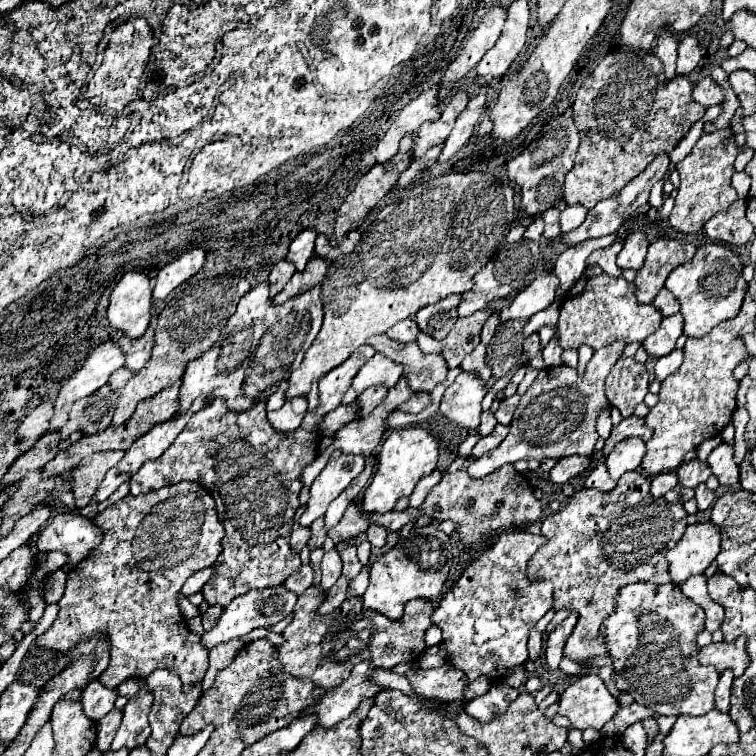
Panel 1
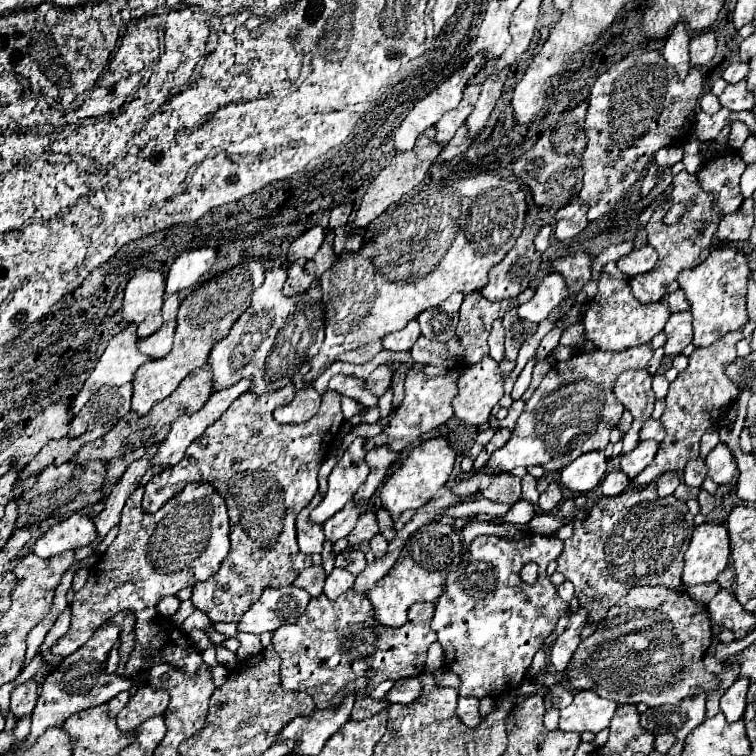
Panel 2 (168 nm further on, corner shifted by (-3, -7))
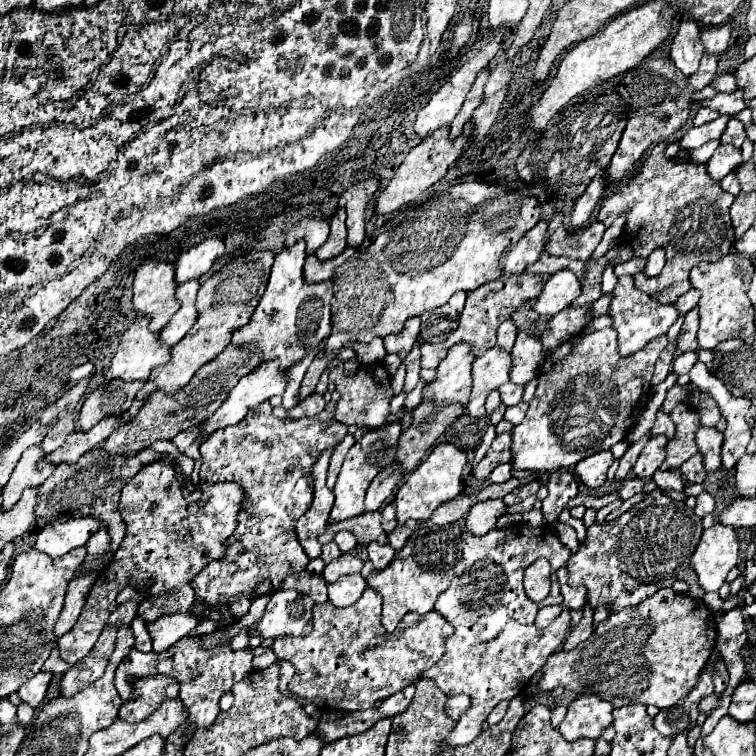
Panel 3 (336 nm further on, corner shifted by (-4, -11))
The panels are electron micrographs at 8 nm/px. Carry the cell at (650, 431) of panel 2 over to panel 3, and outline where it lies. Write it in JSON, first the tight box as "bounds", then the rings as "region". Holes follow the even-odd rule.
{"bounds":[650,411,674,439],"region":[[[658,411],[656,423],[654,423],[654,427],[652,427],[650,433],[652,433],[652,435],[666,435],[668,439],[672,439],[672,435],[674,435],[674,423],[670,421],[670,415]]]}

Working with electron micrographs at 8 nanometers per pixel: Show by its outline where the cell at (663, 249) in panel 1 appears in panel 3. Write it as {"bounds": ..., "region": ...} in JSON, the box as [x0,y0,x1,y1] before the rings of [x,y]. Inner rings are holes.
{"bounds":[598,145,734,303],"region":[[[656,145],[652,153],[644,159],[638,173],[630,179],[630,183],[624,185],[620,191],[612,193],[600,205],[598,221],[610,227],[612,221],[628,209],[628,219],[622,235],[628,240],[623,240],[622,243],[646,241],[660,243],[666,249],[666,265],[662,273],[656,277],[636,275],[634,285],[638,291],[648,293],[652,299],[660,303],[674,303],[692,287],[688,281],[690,269],[700,261],[722,259],[734,243],[732,223],[728,215],[734,195],[722,191],[720,185],[714,179],[710,179],[706,165],[666,159],[664,149],[666,145]]]}

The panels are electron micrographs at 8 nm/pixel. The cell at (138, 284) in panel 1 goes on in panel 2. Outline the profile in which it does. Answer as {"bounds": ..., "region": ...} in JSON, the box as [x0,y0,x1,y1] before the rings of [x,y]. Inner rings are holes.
{"bounds":[123,269,165,335],"region":[[[137,269],[129,279],[123,299],[123,319],[137,325],[137,335],[153,335],[163,319],[161,305],[165,295],[165,275],[161,271]]]}

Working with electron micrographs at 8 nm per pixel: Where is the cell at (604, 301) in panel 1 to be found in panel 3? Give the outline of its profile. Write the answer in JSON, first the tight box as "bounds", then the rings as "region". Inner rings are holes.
{"bounds":[608,275,678,357],"region":[[[628,275],[618,277],[618,283],[610,293],[610,297],[612,297],[612,303],[610,303],[608,315],[612,317],[612,327],[618,331],[618,351],[622,357],[628,357],[640,351],[648,341],[652,341],[658,335],[664,335],[678,319],[678,311],[674,305],[662,305],[662,303],[656,303],[654,299],[648,299],[648,295],[644,295],[642,291],[636,291],[634,281]]]}

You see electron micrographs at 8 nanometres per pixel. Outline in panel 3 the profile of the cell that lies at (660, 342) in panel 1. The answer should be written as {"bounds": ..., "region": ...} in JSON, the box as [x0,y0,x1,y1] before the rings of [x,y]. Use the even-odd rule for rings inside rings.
{"bounds":[676,309,698,353],"region":[[[692,309],[692,311],[686,313],[684,325],[682,325],[680,335],[678,335],[678,343],[676,343],[676,351],[678,353],[686,353],[686,351],[696,351],[698,349],[696,331],[698,331],[698,309]]]}

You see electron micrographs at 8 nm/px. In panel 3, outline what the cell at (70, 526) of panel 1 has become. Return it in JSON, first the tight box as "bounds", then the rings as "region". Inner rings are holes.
{"bounds":[36,517,100,559],"region":[[[74,517],[64,523],[48,523],[36,539],[36,549],[56,559],[70,549],[82,547],[100,529],[100,521],[94,517]]]}

